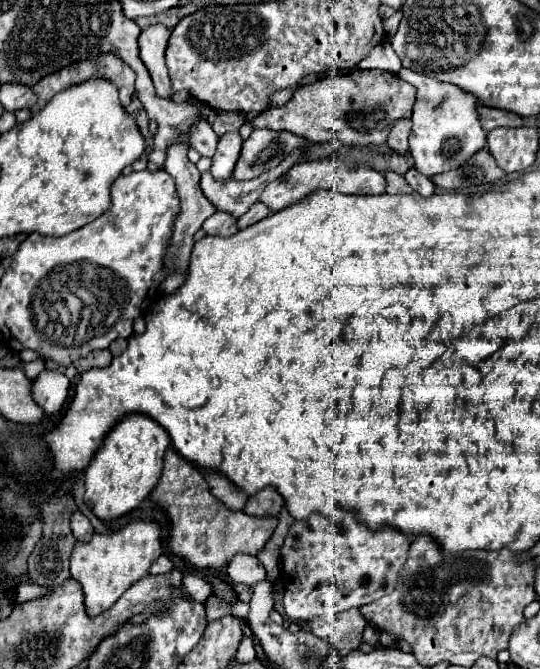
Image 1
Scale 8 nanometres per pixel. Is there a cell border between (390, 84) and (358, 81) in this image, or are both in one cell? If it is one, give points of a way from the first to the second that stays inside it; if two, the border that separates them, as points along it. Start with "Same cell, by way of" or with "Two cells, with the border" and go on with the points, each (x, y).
Same cell, by way of (381, 90)

